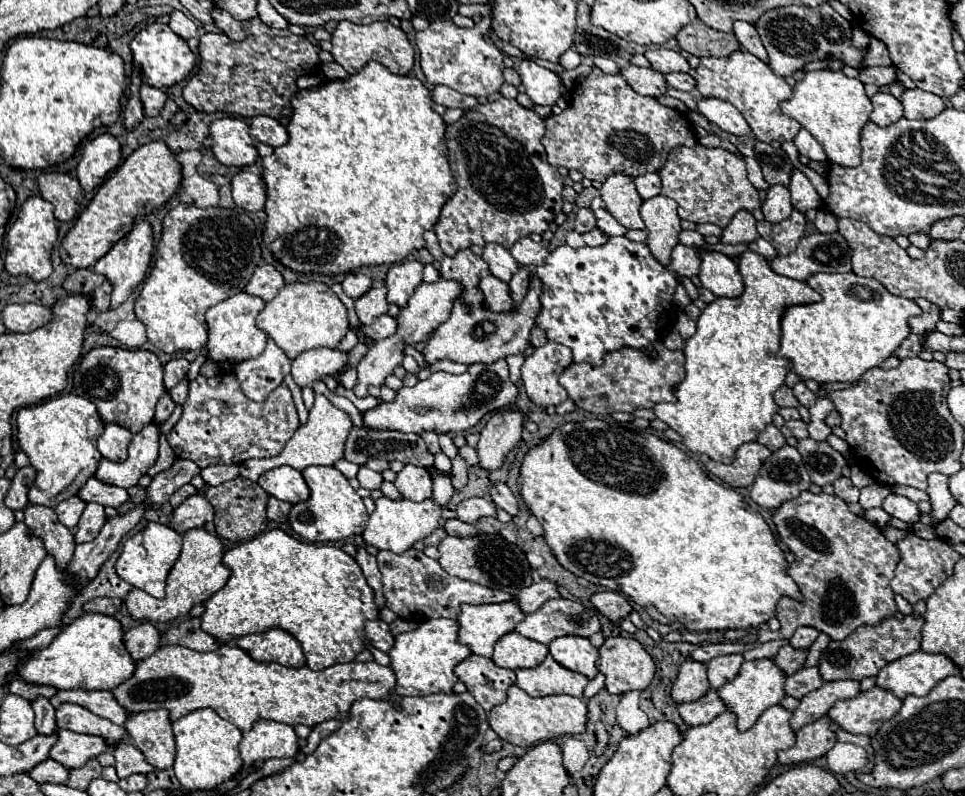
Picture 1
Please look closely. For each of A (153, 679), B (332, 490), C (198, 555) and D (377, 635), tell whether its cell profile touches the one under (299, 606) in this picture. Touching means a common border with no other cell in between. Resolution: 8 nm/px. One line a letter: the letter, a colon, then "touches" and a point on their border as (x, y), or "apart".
A: touches (327, 666)
B: touches (315, 542)
C: touches (225, 582)
D: touches (364, 627)

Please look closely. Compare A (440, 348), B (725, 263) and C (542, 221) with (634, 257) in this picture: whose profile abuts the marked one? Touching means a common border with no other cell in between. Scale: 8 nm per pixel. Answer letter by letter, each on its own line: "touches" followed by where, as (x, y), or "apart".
A: touches (539, 298)
B: apart
C: apart

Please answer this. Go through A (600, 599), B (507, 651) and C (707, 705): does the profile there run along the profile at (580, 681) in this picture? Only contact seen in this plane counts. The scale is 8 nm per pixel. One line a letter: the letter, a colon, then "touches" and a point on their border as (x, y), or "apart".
A: apart
B: touches (533, 666)
C: apart

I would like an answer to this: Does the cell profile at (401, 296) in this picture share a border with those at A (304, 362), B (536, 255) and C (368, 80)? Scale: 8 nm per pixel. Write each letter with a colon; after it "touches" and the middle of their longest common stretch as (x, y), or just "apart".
A: apart
B: apart
C: touches (402, 260)

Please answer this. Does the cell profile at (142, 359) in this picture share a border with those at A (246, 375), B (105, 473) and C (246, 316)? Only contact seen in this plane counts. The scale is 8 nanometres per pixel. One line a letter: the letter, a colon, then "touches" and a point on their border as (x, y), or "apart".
A: apart
B: touches (142, 427)
C: apart

